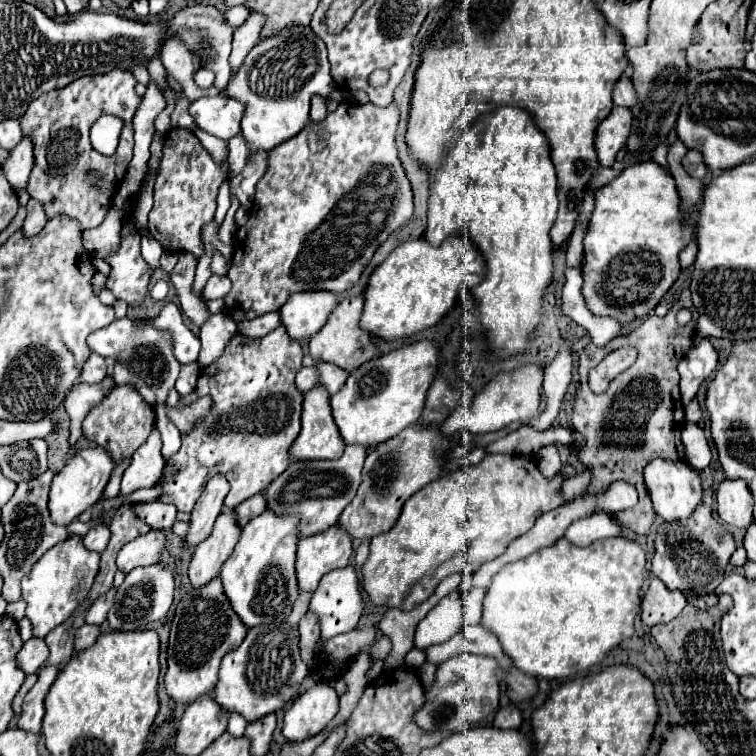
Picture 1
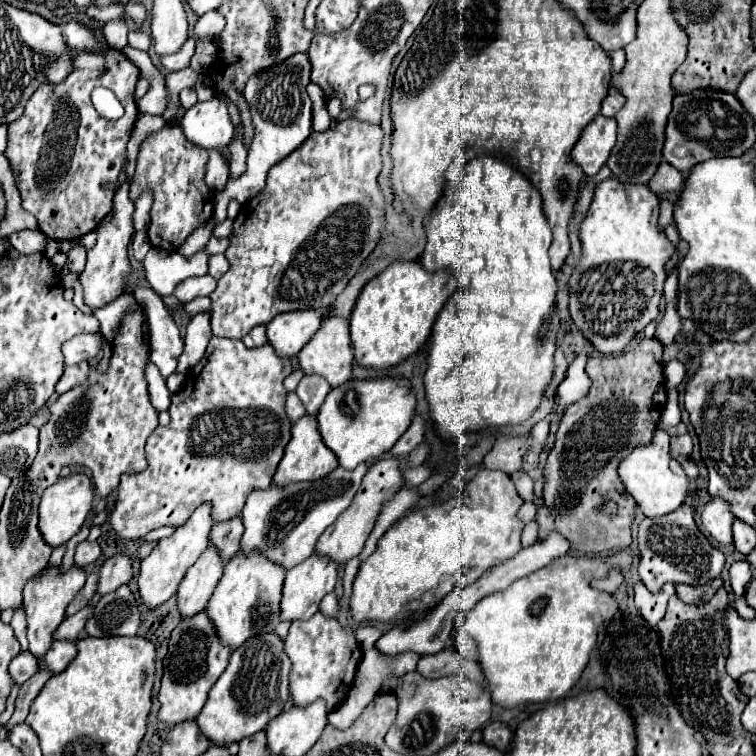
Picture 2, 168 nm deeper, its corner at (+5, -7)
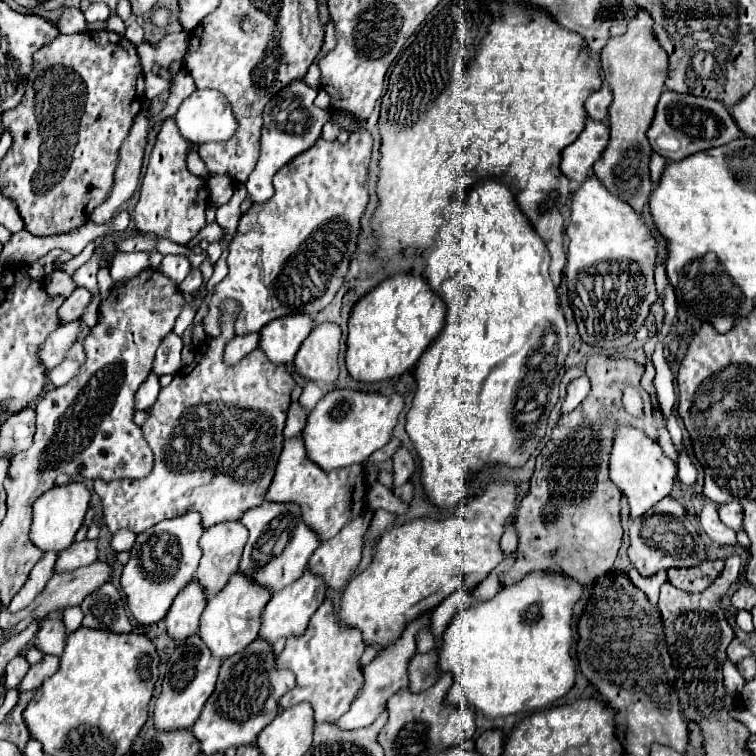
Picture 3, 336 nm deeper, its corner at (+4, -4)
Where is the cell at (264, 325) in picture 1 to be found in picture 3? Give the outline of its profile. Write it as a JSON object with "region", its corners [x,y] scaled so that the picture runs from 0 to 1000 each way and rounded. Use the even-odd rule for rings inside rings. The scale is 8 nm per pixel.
{"region":[[[339,439],[331,444],[312,444],[296,460],[296,479],[315,481],[323,471],[328,471],[339,460],[341,460],[341,442]]]}

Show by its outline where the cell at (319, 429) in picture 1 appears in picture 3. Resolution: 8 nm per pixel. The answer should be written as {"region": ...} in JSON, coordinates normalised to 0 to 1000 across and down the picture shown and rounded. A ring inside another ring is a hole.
{"region":[[[386,579],[386,582],[376,582],[376,593],[365,616],[365,630],[352,651],[352,661],[354,664],[392,664],[399,672],[402,690],[429,717],[442,712],[460,690],[466,690],[471,659],[474,659],[476,675],[481,672],[484,648],[487,648],[487,638],[484,638],[484,624],[479,614],[466,614],[437,627],[426,624],[426,619],[413,614],[413,608],[405,603],[399,579]]]}

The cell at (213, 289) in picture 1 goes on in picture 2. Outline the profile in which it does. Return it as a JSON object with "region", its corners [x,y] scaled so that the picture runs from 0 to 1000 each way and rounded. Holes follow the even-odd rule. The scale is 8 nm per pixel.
{"region":[[[271,364],[271,366],[250,366],[250,369],[239,372],[231,380],[229,393],[234,393],[239,401],[250,401],[258,393],[279,390],[284,380],[287,380],[287,372],[279,364]]]}

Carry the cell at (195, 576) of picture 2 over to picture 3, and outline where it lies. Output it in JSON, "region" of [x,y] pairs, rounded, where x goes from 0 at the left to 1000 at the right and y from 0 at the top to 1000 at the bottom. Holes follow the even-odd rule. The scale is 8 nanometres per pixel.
{"region":[[[251,770],[230,794],[217,823],[222,839],[235,852],[262,836],[262,823],[265,823],[265,812],[270,810],[270,802],[272,794],[267,794],[267,783],[262,783],[262,772],[257,770]]]}

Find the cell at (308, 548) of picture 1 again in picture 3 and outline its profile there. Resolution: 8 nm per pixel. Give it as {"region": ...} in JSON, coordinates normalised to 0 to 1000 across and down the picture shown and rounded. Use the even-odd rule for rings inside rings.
{"region":[[[407,754],[402,757],[399,765],[394,765],[389,772],[378,775],[373,783],[362,783],[357,796],[352,799],[347,810],[347,828],[341,844],[352,847],[354,852],[362,852],[368,844],[384,844],[384,841],[399,841],[405,836],[405,828],[410,823],[410,815],[421,807],[421,802],[429,796],[431,788],[431,775],[429,767],[410,759]]]}

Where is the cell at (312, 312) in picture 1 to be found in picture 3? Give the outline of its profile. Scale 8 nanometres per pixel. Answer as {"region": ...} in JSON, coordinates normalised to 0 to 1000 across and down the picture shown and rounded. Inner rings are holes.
{"region":[[[405,415],[368,421],[344,439],[344,460],[362,481],[381,481],[389,476],[397,455],[413,439],[415,426]]]}

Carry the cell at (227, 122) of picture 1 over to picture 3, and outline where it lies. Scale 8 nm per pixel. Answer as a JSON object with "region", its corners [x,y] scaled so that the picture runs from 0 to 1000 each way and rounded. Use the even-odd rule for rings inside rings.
{"region":[[[257,119],[230,151],[238,177],[254,190],[299,188],[310,177],[312,159],[304,135],[288,119]]]}

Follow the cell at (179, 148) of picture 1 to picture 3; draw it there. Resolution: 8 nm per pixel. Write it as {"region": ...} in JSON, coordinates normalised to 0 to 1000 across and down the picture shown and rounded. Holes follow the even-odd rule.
{"region":[[[222,156],[206,180],[204,198],[196,209],[193,230],[188,235],[185,265],[177,275],[180,304],[201,307],[214,315],[225,315],[235,323],[246,323],[265,307],[265,302],[270,302],[270,278],[275,270],[272,238],[249,228],[246,204],[251,196],[254,190],[241,183],[235,167],[230,164],[230,156]]]}

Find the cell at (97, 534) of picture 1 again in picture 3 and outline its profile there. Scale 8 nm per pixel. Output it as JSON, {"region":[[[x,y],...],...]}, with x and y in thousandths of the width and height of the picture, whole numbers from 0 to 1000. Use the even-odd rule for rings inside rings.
{"region":[[[108,714],[103,720],[98,717],[93,725],[77,733],[71,757],[93,757],[108,749],[119,749],[122,743],[127,743],[127,733],[127,714]]]}

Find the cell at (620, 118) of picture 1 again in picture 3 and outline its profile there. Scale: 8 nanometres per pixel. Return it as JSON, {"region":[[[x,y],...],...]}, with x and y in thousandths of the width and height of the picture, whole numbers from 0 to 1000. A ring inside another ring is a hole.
{"region":[[[778,159],[770,177],[754,193],[749,193],[749,198],[743,198],[743,230],[751,238],[772,241],[783,217],[796,206],[804,180],[807,175],[802,175],[802,164],[786,164],[786,159]]]}

